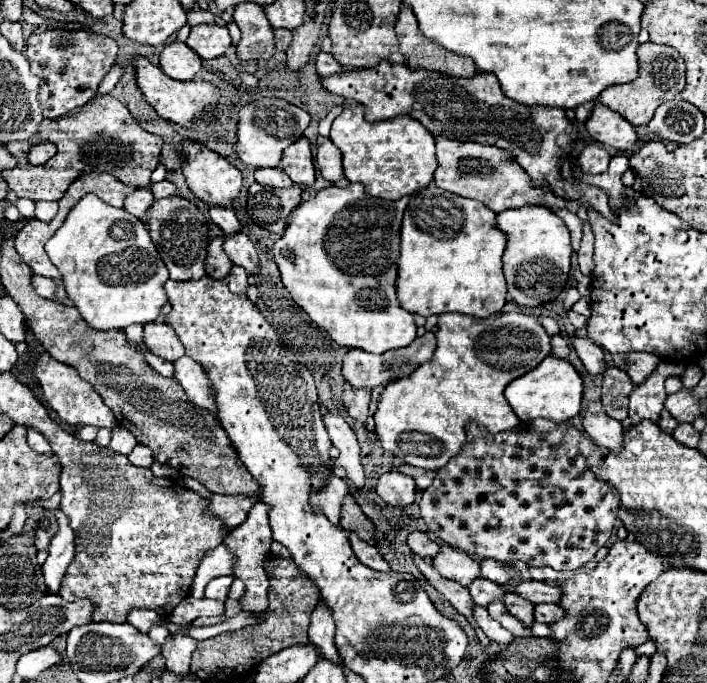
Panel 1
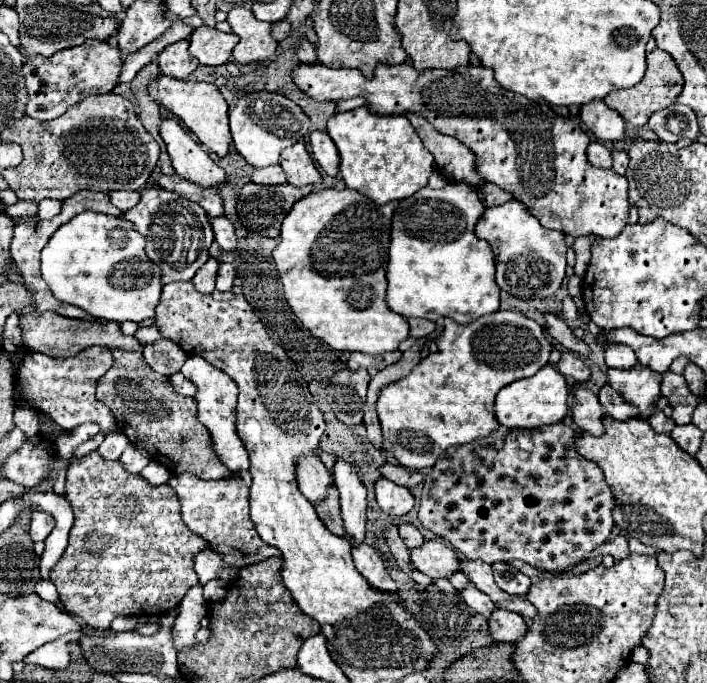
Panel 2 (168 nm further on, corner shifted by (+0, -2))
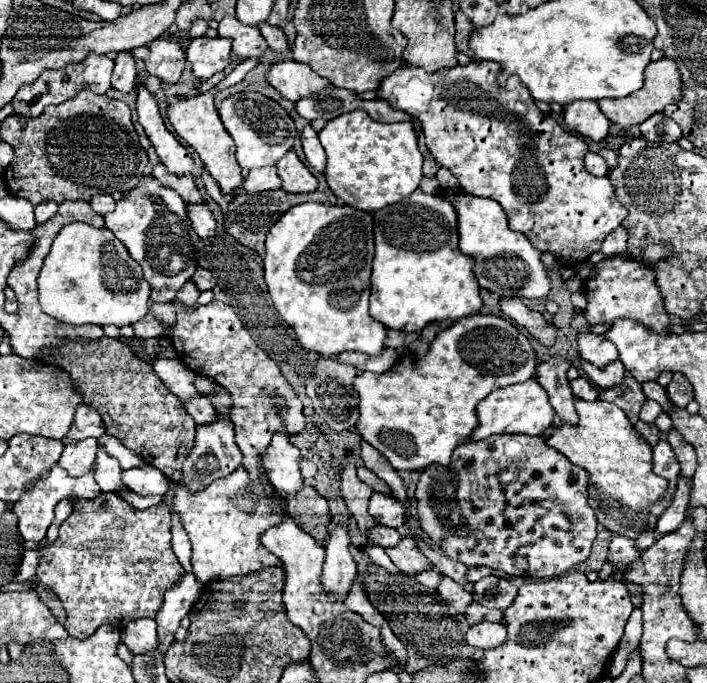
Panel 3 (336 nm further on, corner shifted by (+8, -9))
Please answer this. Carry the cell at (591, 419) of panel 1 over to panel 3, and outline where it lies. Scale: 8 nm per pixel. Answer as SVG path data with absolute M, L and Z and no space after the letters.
M561 356L539 362L537 382L547 390L549 402L551 402L555 414L567 424L577 424L579 422L577 410L575 410L577 398L573 396L573 392L569 388L569 380L565 376L569 366L571 366L571 362Z

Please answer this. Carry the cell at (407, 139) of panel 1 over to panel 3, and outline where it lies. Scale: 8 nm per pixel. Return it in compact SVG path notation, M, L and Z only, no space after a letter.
M355 110L329 120L319 132L319 140L327 154L327 184L339 200L353 208L375 212L411 196L419 188L423 178L423 156L417 148L417 136L411 122L381 124L365 110Z

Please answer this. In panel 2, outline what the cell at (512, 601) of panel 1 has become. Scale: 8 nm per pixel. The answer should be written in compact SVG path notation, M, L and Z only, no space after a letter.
M495 609L489 617L489 635L495 643L515 643L523 637L527 625L521 615L509 613L505 609Z

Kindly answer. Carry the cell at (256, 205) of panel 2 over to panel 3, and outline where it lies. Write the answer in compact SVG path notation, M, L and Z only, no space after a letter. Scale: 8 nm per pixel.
M273 190L273 192L263 192L263 194L249 194L249 192L239 192L237 196L233 196L233 200L227 206L227 214L225 214L225 230L235 236L237 242L245 244L251 250L257 250L259 254L263 254L265 250L265 234L269 232L269 228L293 206L303 204L303 202L327 202L327 196L323 192L309 192L309 194L291 194L285 190Z

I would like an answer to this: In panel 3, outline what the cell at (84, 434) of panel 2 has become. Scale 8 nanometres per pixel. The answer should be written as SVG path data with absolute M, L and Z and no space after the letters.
M81 404L77 408L71 432L67 436L63 436L61 442L63 444L71 444L71 442L77 442L77 440L85 440L89 436L99 438L103 432L105 432L105 428L103 428L101 416L93 408L89 408L87 404Z

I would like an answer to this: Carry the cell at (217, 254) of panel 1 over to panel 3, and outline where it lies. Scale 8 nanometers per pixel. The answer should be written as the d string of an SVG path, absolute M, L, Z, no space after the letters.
M185 282L183 284L183 288L177 292L177 300L179 302L183 302L183 304L187 304L187 306L193 306L195 302L197 302L197 298L199 298L199 288L195 286L195 282Z

